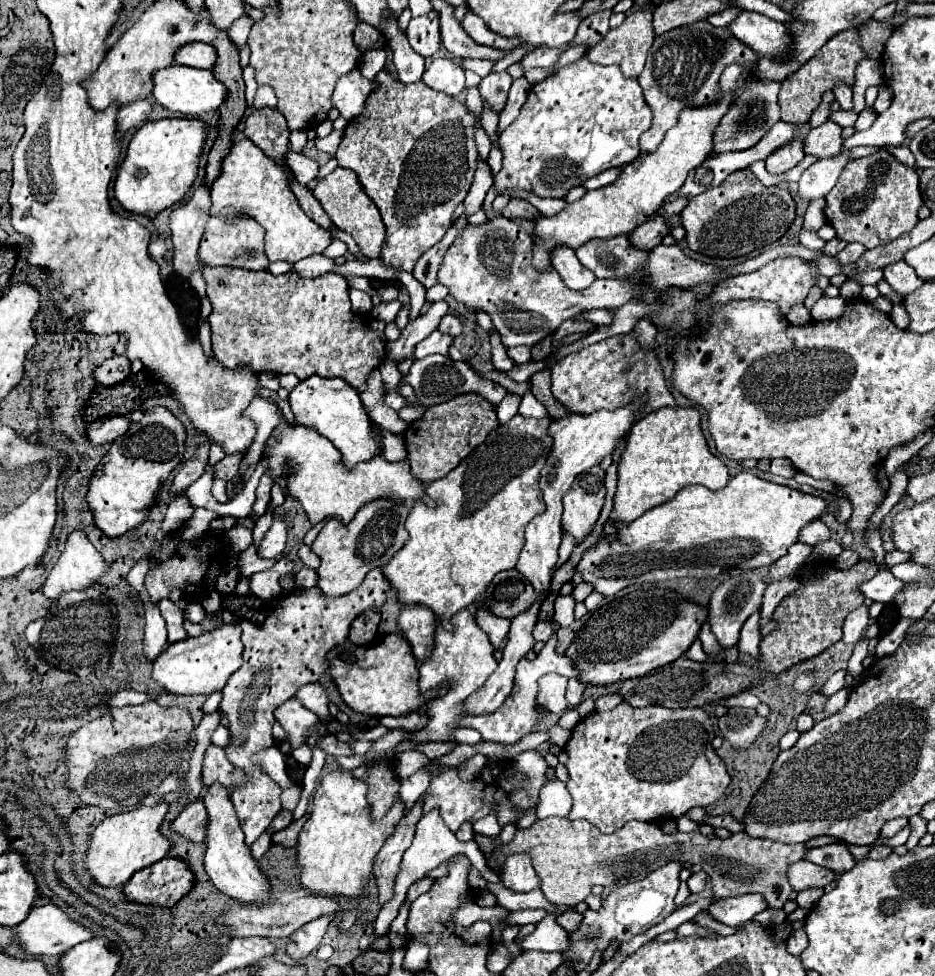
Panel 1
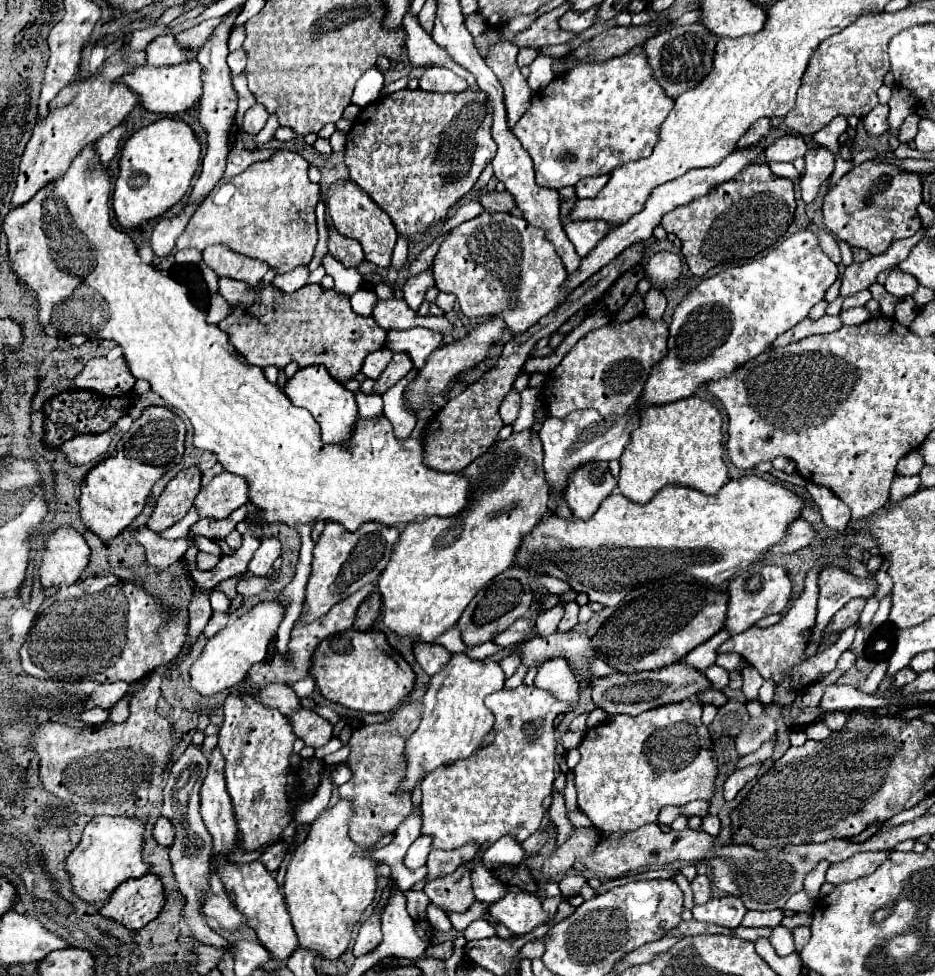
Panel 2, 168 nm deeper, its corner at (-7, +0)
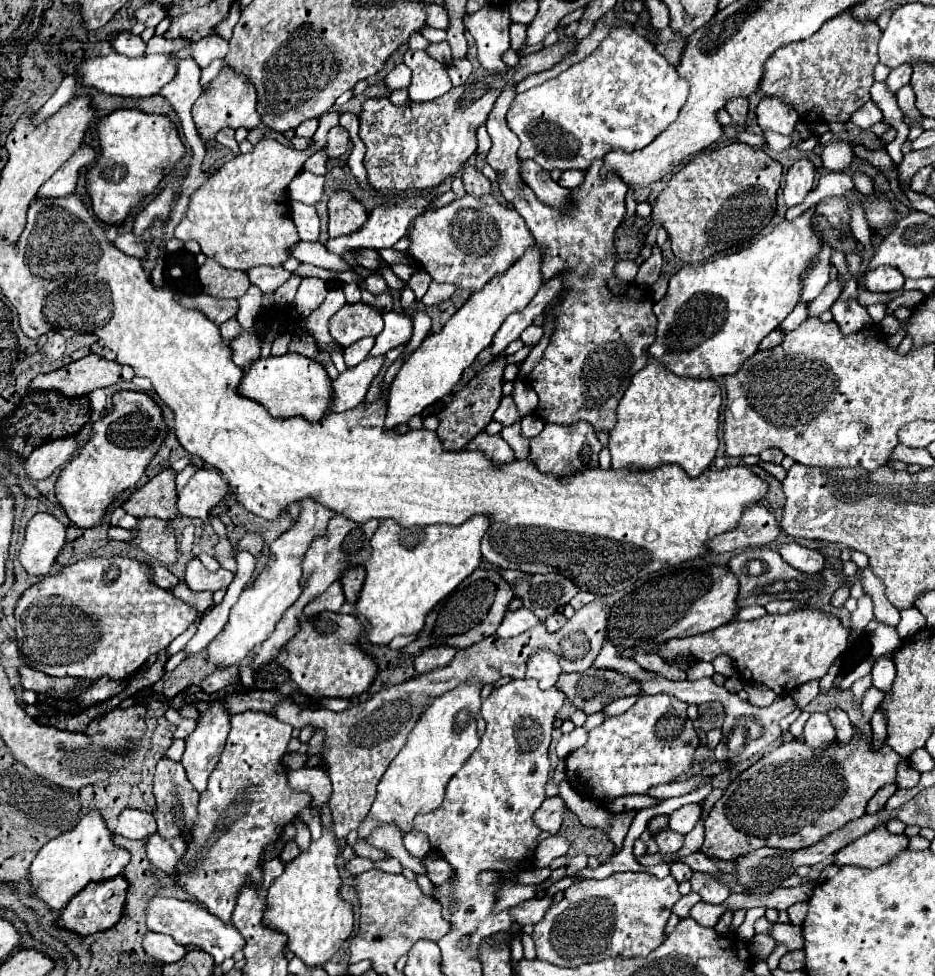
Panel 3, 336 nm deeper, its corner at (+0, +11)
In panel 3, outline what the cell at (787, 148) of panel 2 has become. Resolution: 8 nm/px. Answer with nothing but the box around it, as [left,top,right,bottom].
[757,97,799,135]

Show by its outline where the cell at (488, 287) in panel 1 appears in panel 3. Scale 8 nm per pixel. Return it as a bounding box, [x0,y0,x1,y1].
[407,195,535,293]

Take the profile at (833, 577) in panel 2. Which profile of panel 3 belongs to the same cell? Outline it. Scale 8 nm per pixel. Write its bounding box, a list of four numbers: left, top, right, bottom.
[779,543,825,573]

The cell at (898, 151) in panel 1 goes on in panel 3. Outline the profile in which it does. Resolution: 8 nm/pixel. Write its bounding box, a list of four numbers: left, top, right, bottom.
[885,65,913,95]

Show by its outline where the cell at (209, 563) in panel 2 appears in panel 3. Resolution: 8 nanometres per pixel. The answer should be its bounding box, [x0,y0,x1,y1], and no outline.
[185,557,233,591]

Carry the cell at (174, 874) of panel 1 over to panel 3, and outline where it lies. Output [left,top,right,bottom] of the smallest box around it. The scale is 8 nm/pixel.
[59,875,129,935]

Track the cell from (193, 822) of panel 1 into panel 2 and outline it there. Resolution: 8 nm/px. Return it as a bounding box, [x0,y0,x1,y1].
[152,816,172,846]

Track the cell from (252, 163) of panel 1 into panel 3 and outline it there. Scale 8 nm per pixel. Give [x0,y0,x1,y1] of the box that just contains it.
[175,111,339,269]

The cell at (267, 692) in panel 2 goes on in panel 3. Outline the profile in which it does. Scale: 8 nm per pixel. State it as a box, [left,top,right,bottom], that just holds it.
[203,665,241,693]

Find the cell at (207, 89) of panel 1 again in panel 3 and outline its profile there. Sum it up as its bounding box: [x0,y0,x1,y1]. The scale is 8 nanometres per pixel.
[77,53,179,97]

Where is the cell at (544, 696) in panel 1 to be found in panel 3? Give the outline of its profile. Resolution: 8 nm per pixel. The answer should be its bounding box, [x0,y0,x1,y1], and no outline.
[525,651,561,689]

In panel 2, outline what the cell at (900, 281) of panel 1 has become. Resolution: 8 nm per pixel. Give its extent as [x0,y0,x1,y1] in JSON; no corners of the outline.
[884,268,918,298]

